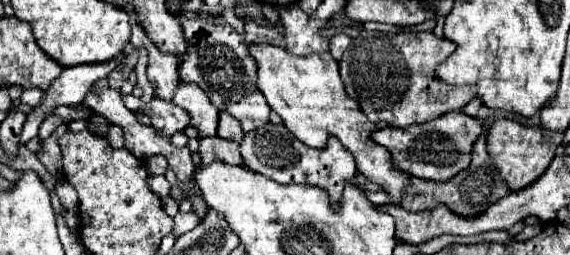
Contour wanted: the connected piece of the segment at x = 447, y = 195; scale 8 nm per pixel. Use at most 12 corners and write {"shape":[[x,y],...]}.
{"shape":[[487,119],[471,163],[449,181],[411,177],[401,205],[445,203],[457,215],[483,213],[509,195],[487,153]]}

